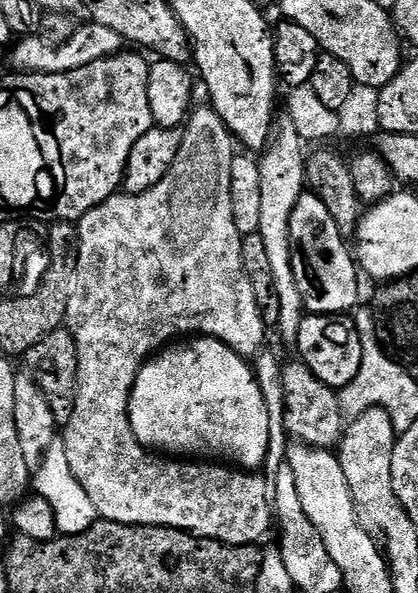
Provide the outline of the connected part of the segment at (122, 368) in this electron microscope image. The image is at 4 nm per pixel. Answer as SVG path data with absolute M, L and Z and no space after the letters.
M211 106L198 108L191 113L190 119L183 129L178 158L174 158L174 162L162 178L162 182L158 182L153 188L137 196L127 194L111 196L106 202L102 202L94 210L90 210L78 222L78 251L75 254L75 271L72 280L74 294L70 296L66 319L66 327L76 339L76 353L78 354L78 370L74 385L76 405L72 408L72 417L69 418L68 425L64 430L62 428L62 443L66 450L66 462L70 462L70 470L74 474L74 478L78 478L78 482L86 490L86 494L90 494L90 500L94 502L96 515L99 519L113 520L123 524L149 524L155 528L180 528L183 532L202 536L205 540L220 540L223 544L256 544L267 534L268 527L271 524L273 527L274 524L274 500L270 495L269 481L263 475L252 470L237 470L235 467L225 466L220 462L181 462L179 459L157 454L138 442L128 417L132 387L142 366L153 354L161 351L165 346L171 345L177 338L184 338L189 334L213 336L216 340L230 345L239 356L245 358L255 357L264 348L262 346L266 327L262 314L259 313L259 304L255 300L251 279L244 268L242 237L238 232L238 227L235 226L234 210L232 209L231 162L234 157L234 150L232 150L234 137L222 122L222 118L215 108Z

